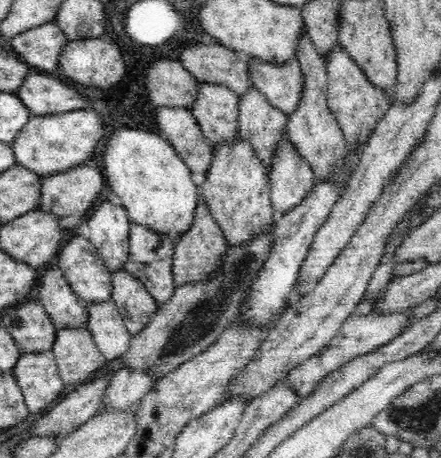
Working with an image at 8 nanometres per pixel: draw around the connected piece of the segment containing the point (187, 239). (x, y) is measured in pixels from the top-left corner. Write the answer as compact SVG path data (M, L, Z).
M200 199L198 210L192 221L191 227L175 239L172 272L175 283L195 283L211 279L209 276L219 273L223 267L223 254L227 249L226 237L218 226L218 223L210 215L206 204Z

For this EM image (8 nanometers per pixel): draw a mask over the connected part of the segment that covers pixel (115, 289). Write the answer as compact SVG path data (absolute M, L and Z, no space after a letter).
M115 270L111 279L111 300L122 315L128 332L132 335L138 334L155 315L159 303L127 270Z

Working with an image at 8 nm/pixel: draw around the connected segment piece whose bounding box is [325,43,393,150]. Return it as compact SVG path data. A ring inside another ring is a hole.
M336 43L332 47L332 52L328 52L328 62L325 62L325 66L328 74L328 107L334 113L346 143L359 146L363 150L370 142L380 117L392 108L393 100L386 97L383 90L372 85L340 43Z

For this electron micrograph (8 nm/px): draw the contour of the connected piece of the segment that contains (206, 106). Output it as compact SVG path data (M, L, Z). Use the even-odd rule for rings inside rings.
M199 83L198 98L190 111L212 146L240 138L240 96L224 84Z

